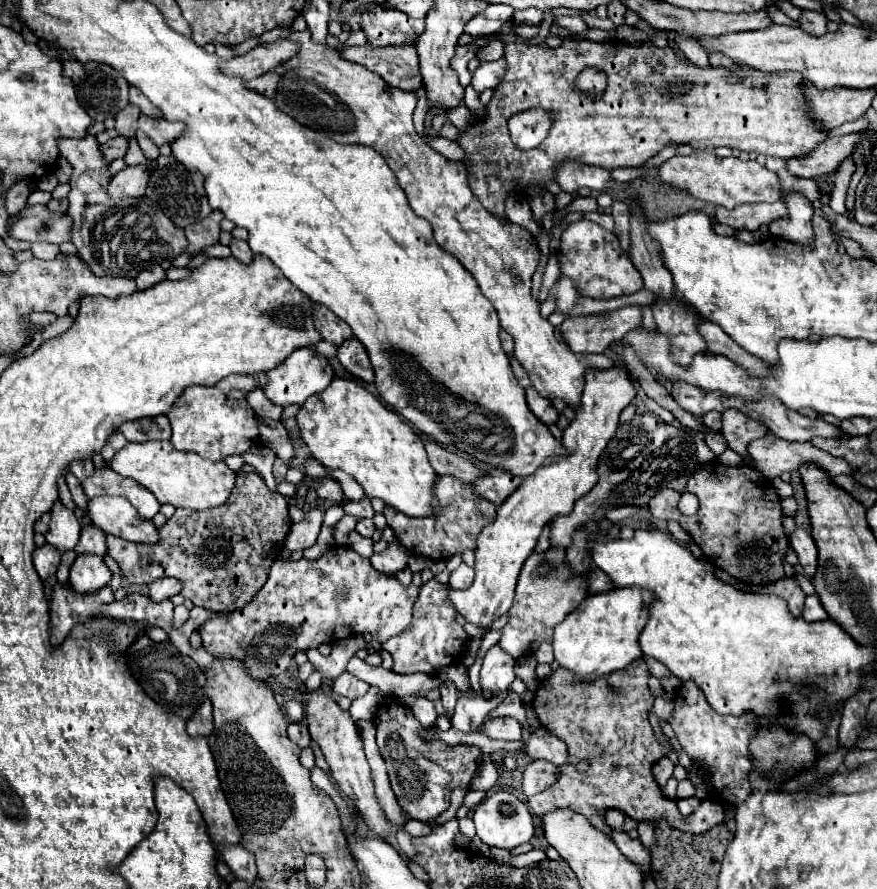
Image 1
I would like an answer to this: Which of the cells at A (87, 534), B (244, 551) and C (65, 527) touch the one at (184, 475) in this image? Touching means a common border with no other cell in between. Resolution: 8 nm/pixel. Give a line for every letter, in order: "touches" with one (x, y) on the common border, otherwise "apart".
A: apart
B: touches (212, 507)
C: apart

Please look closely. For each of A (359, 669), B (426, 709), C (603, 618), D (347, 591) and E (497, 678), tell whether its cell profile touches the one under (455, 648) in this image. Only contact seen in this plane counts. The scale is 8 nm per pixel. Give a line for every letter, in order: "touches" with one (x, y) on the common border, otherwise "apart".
A: touches (413, 672)
B: apart
C: apart
D: touches (411, 619)
E: apart

